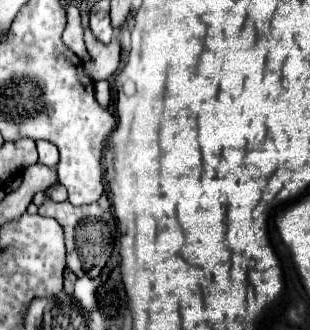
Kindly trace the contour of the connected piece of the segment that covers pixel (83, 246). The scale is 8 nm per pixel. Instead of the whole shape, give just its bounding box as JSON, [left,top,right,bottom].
[38,196,116,278]

